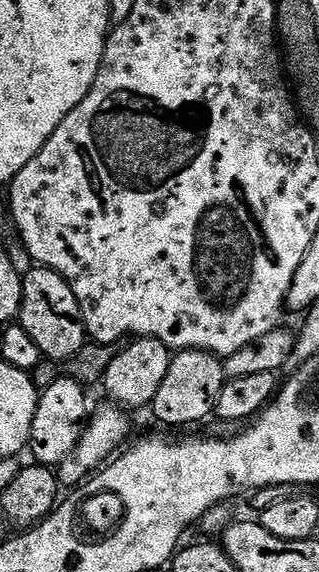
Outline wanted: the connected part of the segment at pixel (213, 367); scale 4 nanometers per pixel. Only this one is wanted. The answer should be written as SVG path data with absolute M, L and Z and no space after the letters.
M187 350L171 356L169 372L160 383L150 404L160 423L168 427L184 427L187 423L200 423L213 414L216 399L224 387L224 364L217 356L206 351Z

